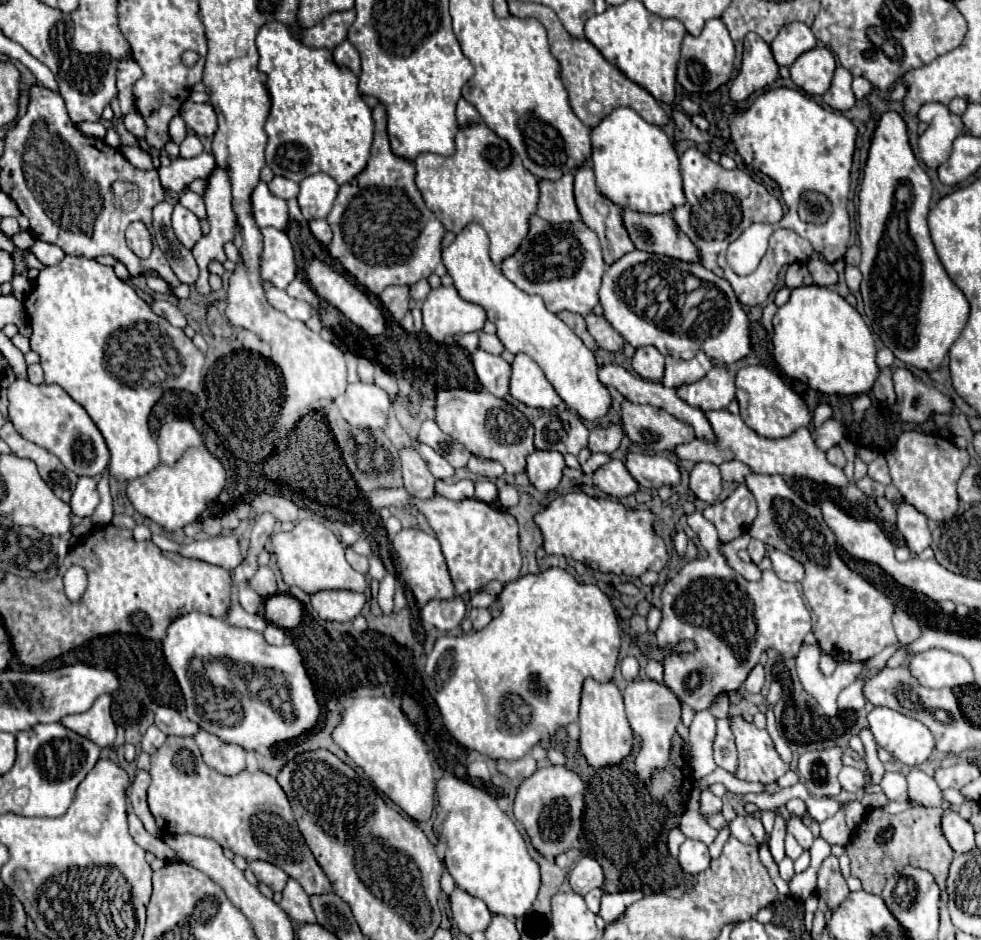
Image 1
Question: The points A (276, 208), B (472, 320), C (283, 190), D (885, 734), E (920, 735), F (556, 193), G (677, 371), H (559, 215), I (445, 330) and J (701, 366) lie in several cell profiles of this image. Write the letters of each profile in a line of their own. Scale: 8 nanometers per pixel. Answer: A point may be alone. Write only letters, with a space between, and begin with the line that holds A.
A
B I
C
D E
F H
G J

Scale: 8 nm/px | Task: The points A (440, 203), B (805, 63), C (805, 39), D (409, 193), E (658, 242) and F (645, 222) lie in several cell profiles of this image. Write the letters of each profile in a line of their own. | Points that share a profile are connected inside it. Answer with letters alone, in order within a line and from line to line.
A
B
C
D
E F

